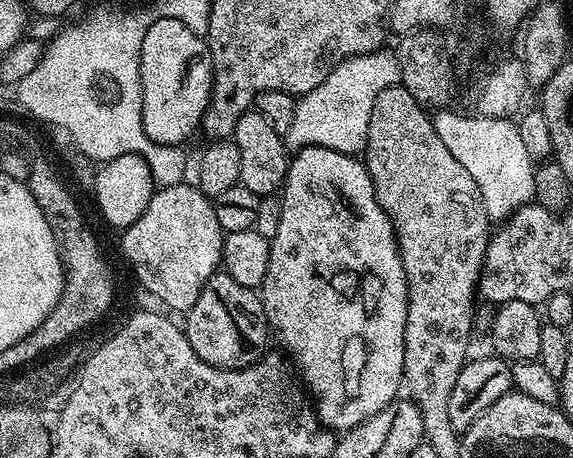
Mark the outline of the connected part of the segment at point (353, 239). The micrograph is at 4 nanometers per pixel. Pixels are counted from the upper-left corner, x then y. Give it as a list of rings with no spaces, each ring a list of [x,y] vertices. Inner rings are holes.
[[[305,146],[296,149],[293,157],[288,161],[287,175],[283,177],[281,224],[277,224],[277,232],[270,238],[269,268],[265,272],[265,280],[261,287],[263,314],[267,317],[268,324],[279,333],[279,338],[283,341],[284,346],[282,349],[290,355],[293,362],[293,357],[295,357],[294,365],[297,370],[297,365],[299,365],[298,373],[313,399],[318,421],[335,432],[346,432],[353,429],[354,426],[360,426],[363,419],[368,417],[369,412],[384,410],[389,403],[396,401],[398,394],[395,393],[404,385],[405,348],[403,345],[407,323],[407,277],[403,267],[403,258],[399,254],[399,240],[395,232],[395,224],[383,210],[377,193],[377,182],[371,178],[374,178],[372,171],[368,170],[358,157],[320,146]]]

